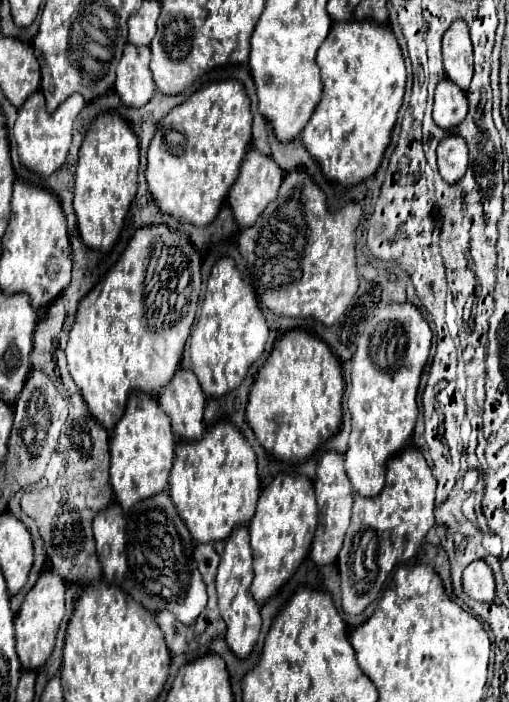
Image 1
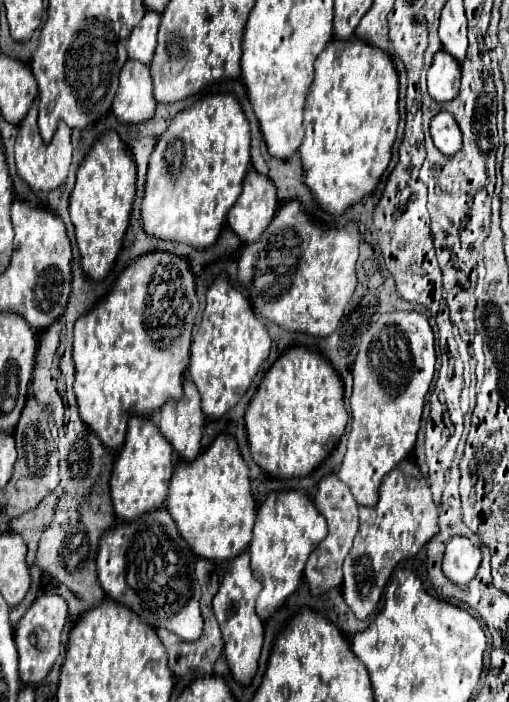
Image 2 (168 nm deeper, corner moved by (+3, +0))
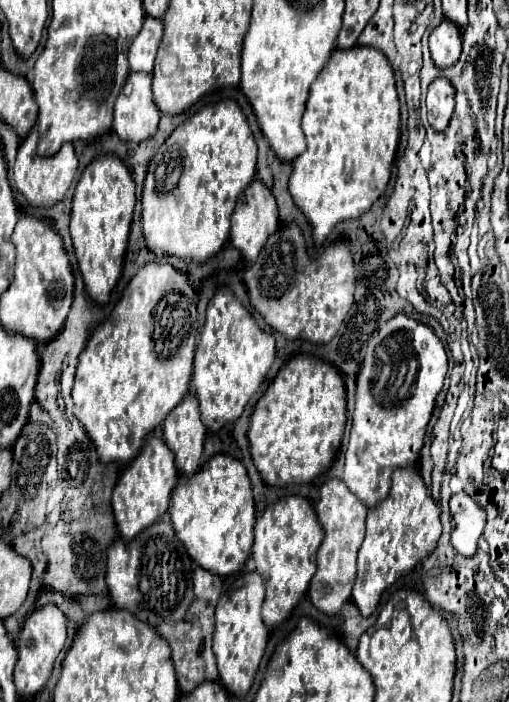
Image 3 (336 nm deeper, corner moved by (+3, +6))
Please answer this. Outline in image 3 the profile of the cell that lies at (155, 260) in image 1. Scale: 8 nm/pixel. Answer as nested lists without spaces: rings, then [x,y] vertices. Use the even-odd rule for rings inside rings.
[[[145,263],[139,267],[107,321],[91,331],[79,357],[73,385],[75,417],[93,439],[101,461],[129,463],[139,453],[145,435],[159,427],[169,411],[189,391],[197,335],[197,291],[191,287],[187,275],[169,263]]]

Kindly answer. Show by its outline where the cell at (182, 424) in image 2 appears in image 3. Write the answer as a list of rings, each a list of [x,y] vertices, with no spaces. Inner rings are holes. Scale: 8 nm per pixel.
[[[189,393],[163,421],[163,439],[175,453],[175,463],[181,473],[193,475],[199,469],[205,433],[199,401]]]

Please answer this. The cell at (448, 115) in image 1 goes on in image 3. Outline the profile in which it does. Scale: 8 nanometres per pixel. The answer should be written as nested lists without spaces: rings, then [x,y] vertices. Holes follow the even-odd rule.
[[[443,19],[429,35],[429,51],[437,69],[453,67],[461,55],[461,31]]]

